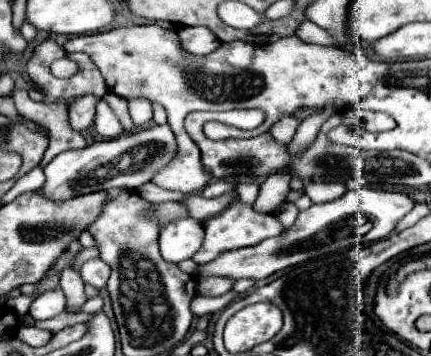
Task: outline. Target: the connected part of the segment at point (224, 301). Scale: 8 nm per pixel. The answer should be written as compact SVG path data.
M233 291L216 297L196 295L191 301L190 309L194 316L213 314L217 311L223 310L234 297L235 293Z

